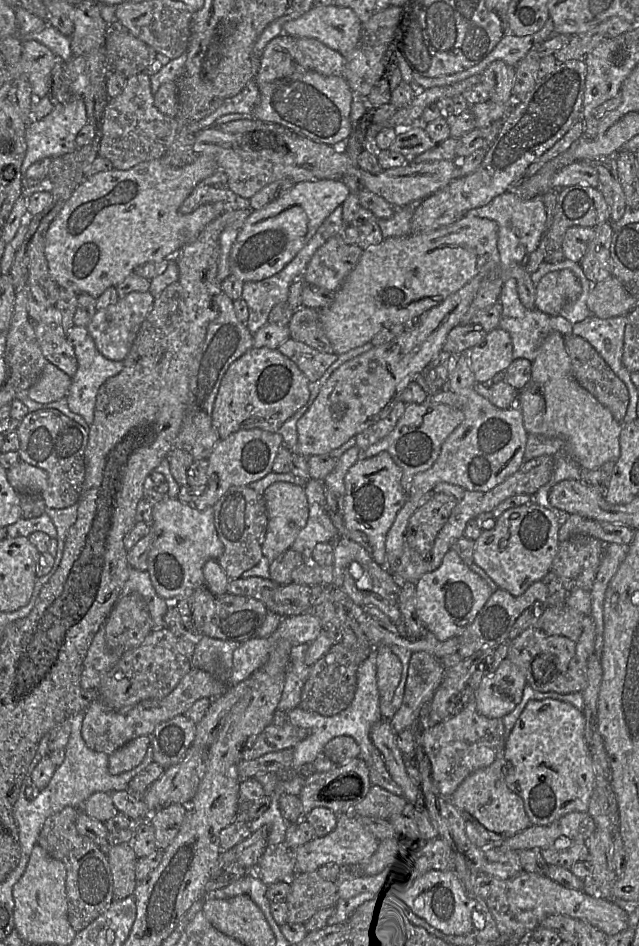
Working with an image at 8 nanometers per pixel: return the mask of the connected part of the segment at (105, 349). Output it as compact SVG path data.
M131 292L119 298L114 304L95 312L86 326L89 336L93 339L97 350L106 358L123 361L129 353L142 322L150 311L154 296L149 292Z

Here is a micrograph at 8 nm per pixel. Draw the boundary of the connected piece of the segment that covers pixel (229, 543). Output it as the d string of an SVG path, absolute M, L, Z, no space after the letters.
M249 485L232 486L213 505L213 511L217 534L224 546L218 562L230 579L241 578L245 571L255 567L264 556L262 545L268 525L264 495Z

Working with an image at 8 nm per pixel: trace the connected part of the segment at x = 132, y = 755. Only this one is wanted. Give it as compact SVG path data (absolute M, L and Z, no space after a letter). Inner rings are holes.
M144 735L131 740L111 755L108 755L109 773L119 775L138 766L144 759L150 745L150 736Z

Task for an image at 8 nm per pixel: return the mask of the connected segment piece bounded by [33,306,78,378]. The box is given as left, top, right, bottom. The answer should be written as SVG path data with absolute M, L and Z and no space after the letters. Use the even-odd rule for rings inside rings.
M56 306L49 307L40 320L33 323L40 349L47 362L72 378L77 371L78 362L74 346L66 339L59 310Z

